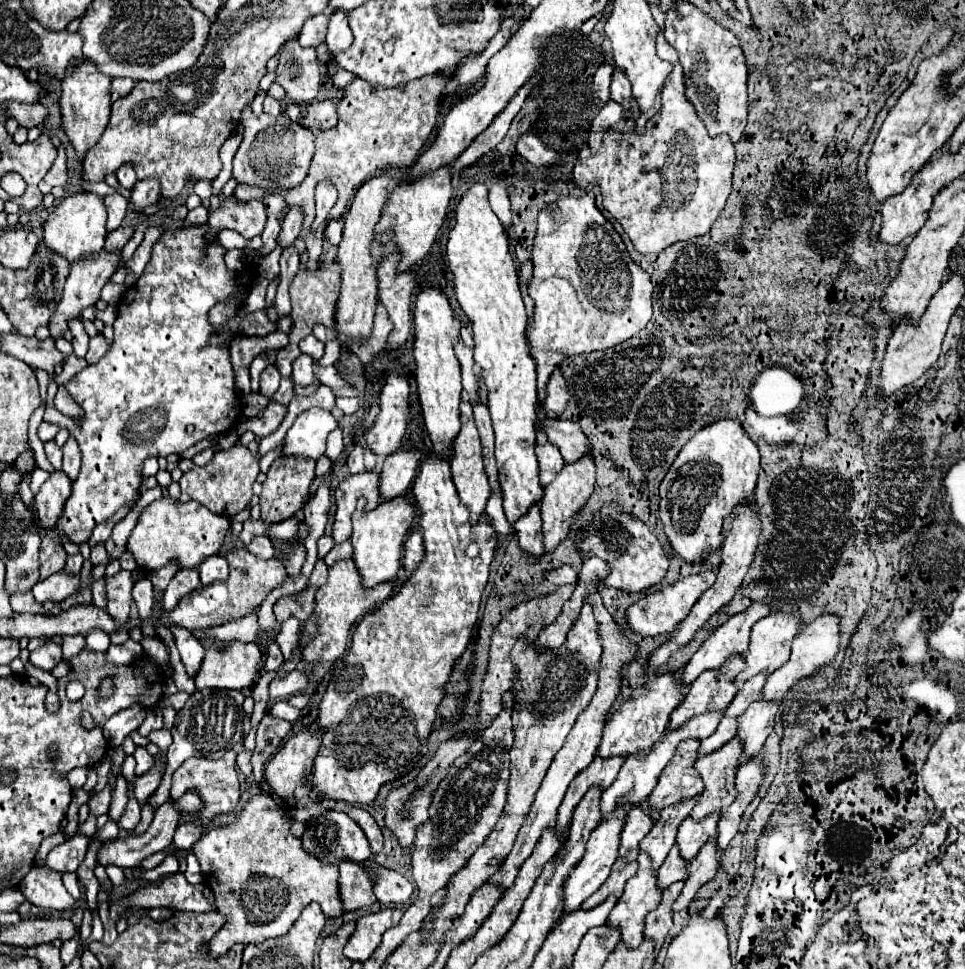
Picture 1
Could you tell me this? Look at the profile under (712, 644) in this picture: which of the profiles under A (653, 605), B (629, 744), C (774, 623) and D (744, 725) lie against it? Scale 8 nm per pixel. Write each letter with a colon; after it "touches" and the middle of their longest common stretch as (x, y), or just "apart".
A: apart
B: touches (680, 682)
C: touches (750, 630)
D: apart

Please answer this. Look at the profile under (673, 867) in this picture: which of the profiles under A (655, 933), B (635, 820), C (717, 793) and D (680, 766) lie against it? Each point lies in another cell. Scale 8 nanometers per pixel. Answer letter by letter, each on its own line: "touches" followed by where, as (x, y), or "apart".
A: touches (672, 884)
B: apart
C: apart
D: apart

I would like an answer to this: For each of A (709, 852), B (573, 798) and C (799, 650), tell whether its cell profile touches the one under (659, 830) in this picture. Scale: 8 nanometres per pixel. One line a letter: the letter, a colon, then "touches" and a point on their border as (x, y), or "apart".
A: apart
B: apart
C: apart

